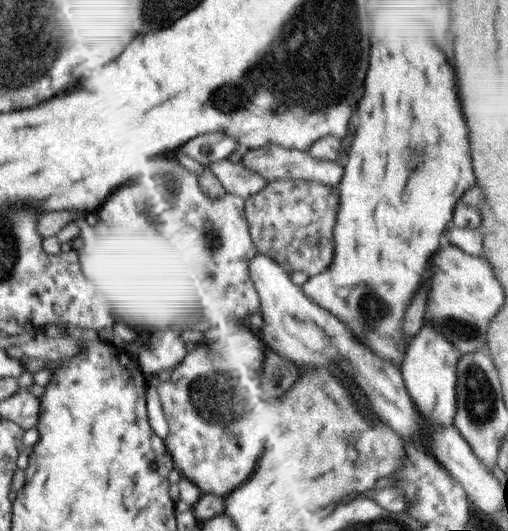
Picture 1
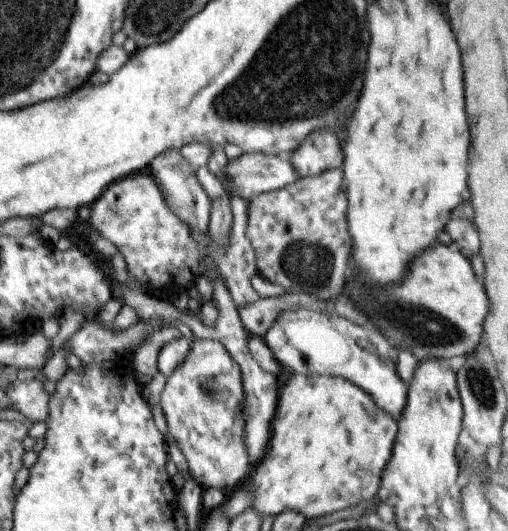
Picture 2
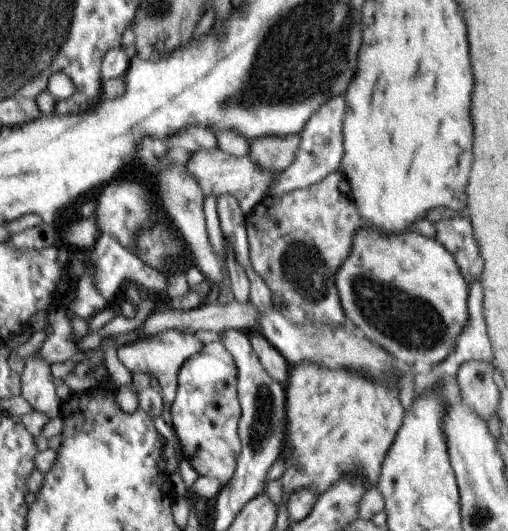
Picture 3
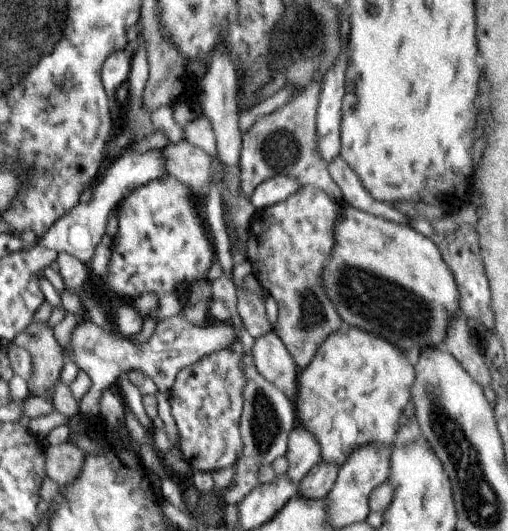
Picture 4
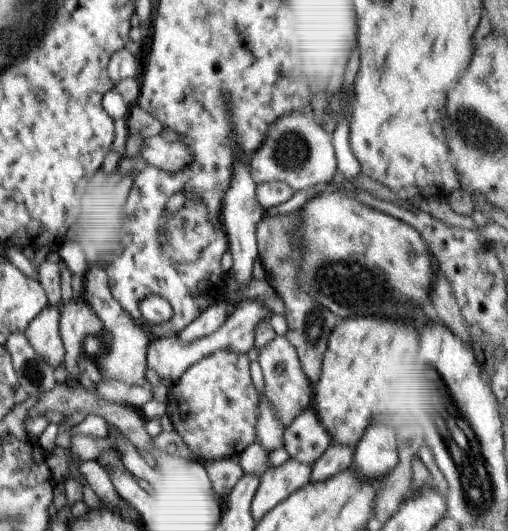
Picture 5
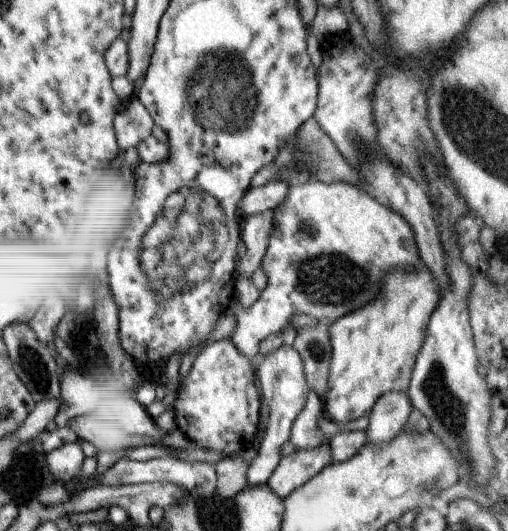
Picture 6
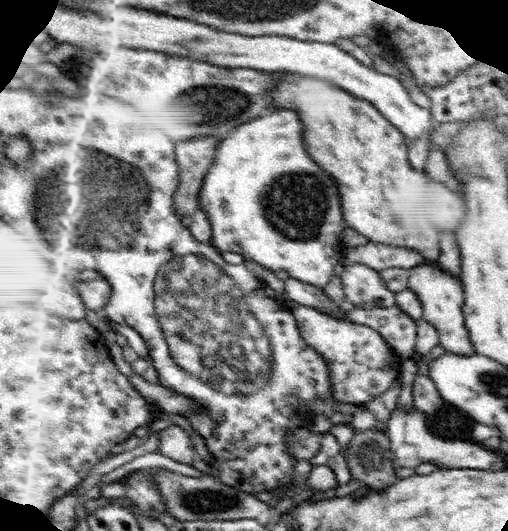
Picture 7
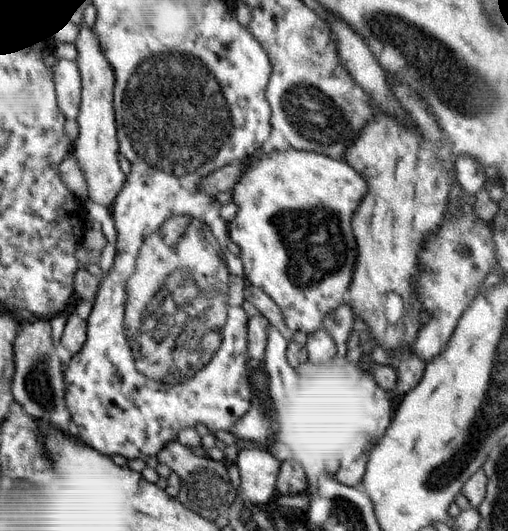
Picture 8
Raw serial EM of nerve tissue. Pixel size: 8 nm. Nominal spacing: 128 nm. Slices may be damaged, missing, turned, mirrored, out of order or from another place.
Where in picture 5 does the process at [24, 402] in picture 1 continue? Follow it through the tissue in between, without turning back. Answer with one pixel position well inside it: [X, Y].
[43, 333]

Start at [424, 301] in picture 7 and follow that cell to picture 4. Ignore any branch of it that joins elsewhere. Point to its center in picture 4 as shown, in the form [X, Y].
[256, 510]

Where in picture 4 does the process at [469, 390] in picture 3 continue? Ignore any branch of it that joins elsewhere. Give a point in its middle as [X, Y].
[457, 343]

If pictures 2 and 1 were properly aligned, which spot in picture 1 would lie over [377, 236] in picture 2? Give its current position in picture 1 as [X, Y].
[374, 229]

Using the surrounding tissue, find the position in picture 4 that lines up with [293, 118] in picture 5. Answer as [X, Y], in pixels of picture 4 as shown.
[293, 118]

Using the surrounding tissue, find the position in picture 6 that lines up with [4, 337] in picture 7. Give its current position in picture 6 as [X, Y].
[67, 88]

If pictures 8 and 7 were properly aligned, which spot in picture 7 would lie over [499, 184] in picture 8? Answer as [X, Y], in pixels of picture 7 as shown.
[378, 31]

